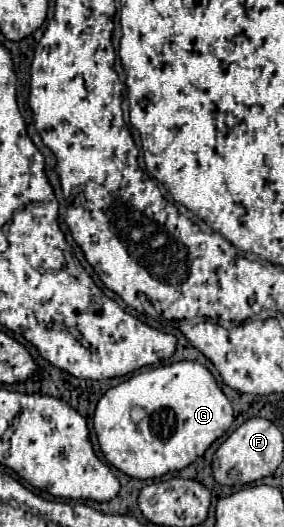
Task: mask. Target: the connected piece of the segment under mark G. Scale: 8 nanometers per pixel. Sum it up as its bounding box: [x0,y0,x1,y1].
[94,362,234,480]

